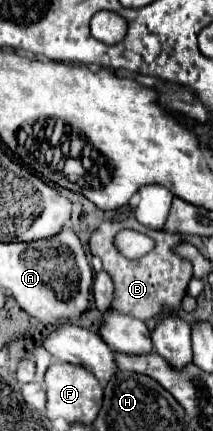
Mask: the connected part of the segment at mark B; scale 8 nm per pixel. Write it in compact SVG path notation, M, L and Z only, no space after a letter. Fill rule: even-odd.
M103 222L91 234L89 250L91 250L93 256L101 258L103 270L111 276L111 280L115 284L115 290L117 290L117 300L113 300L115 310L119 310L125 316L133 316L133 318L145 322L149 318L155 318L155 316L167 312L167 310L179 310L181 308L181 300L187 294L187 286L189 286L189 280L191 280L193 272L191 272L187 260L181 260L179 256L173 256L171 248L177 242L181 242L181 236L165 234L163 230L145 228L137 222ZM125 228L145 232L149 238L155 240L155 248L139 260L127 260L115 246L117 232L121 232Z

